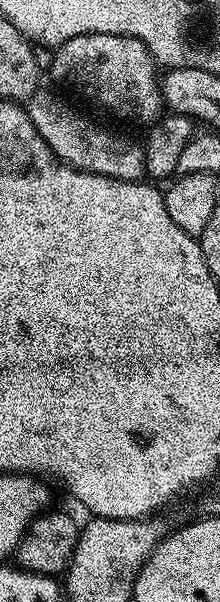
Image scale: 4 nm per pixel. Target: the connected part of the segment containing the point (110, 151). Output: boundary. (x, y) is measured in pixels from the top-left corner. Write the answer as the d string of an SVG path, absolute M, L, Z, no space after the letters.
M37 91L27 101L27 111L35 130L51 146L57 159L81 172L99 174L116 180L140 181L145 176L145 149L140 143L116 136L105 128L100 128L93 120L88 120L81 112L76 112L65 100L60 100L53 92Z

